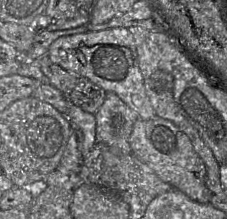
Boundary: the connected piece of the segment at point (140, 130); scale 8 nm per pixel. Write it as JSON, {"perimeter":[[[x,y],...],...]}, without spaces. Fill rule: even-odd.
{"perimeter":[[[154,116],[152,119],[138,118],[129,138],[132,153],[155,174],[173,188],[186,194],[198,203],[209,203],[211,193],[206,186],[206,167],[194,151],[190,138],[171,121]]]}

